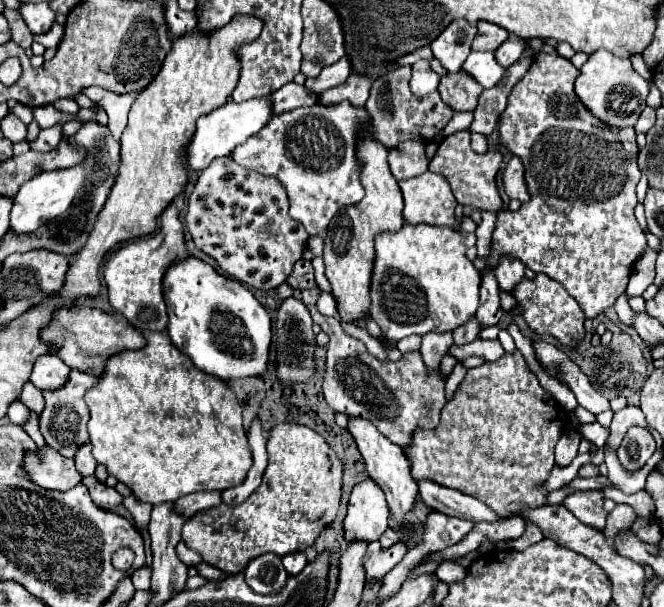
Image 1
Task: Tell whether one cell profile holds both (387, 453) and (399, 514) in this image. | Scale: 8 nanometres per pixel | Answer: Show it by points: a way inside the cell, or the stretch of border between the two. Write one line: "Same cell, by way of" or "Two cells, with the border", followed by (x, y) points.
Same cell, by way of (395, 499)

